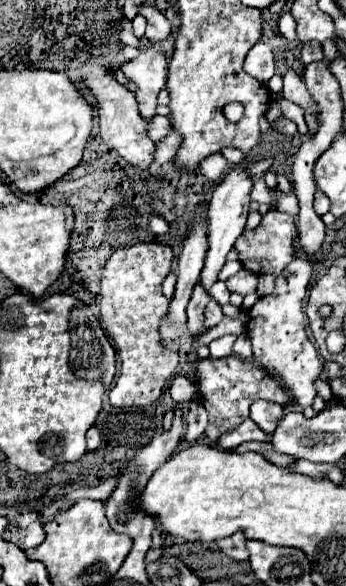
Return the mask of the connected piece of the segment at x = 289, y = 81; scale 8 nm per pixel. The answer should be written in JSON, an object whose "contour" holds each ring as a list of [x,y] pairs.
{"contour":[[[287,68],[287,74],[283,76],[283,94],[289,102],[295,102],[305,110],[305,120],[309,124],[309,134],[315,134],[317,128],[319,128],[319,122],[317,122],[319,106],[315,104],[315,100],[307,92],[307,86],[303,84],[303,80],[291,68]]]}

